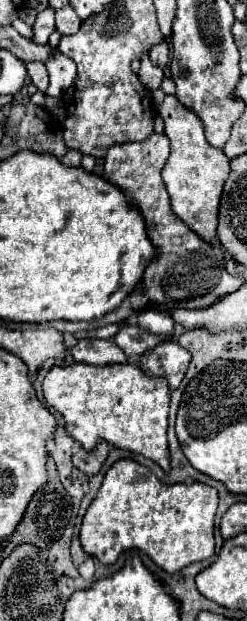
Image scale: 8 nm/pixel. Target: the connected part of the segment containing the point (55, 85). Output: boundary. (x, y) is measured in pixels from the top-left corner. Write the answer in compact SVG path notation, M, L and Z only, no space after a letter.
M57 50L55 58L47 60L47 72L49 72L49 88L45 90L47 96L59 96L61 90L69 88L75 80L75 62L67 56L61 56L61 52Z

